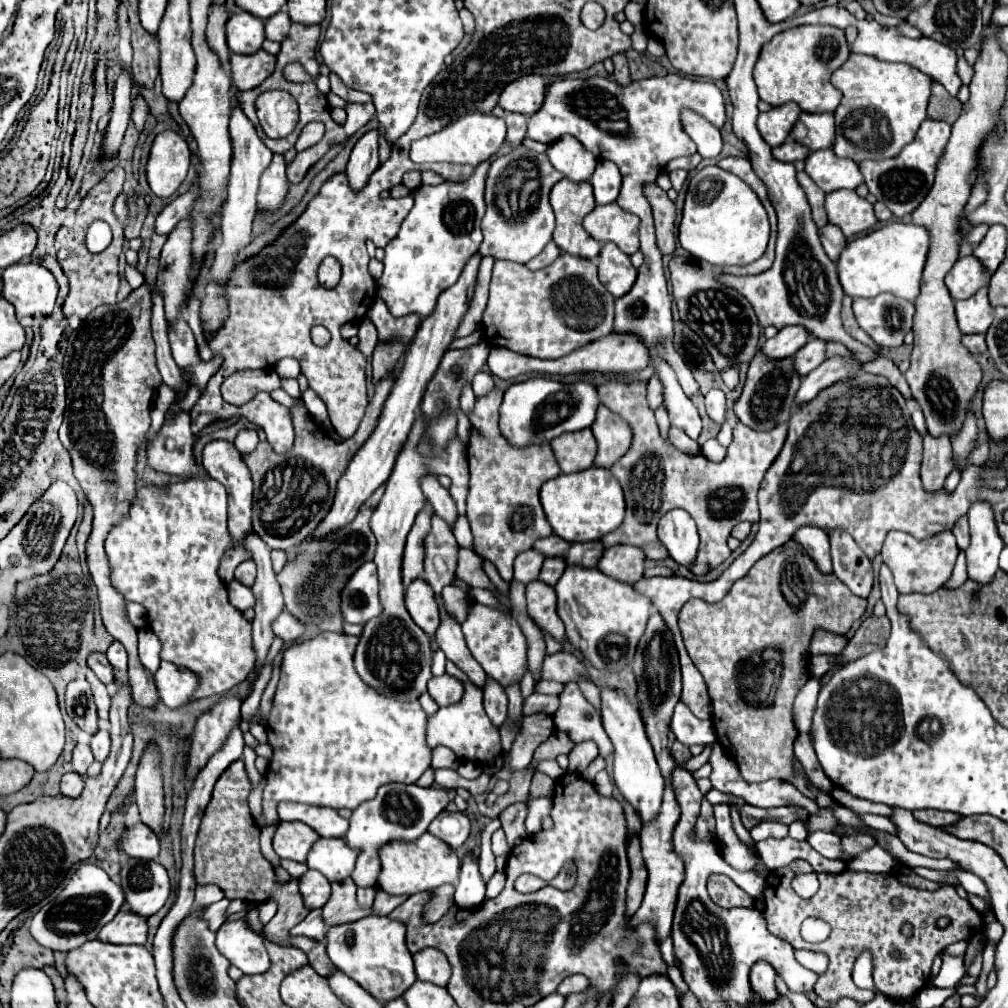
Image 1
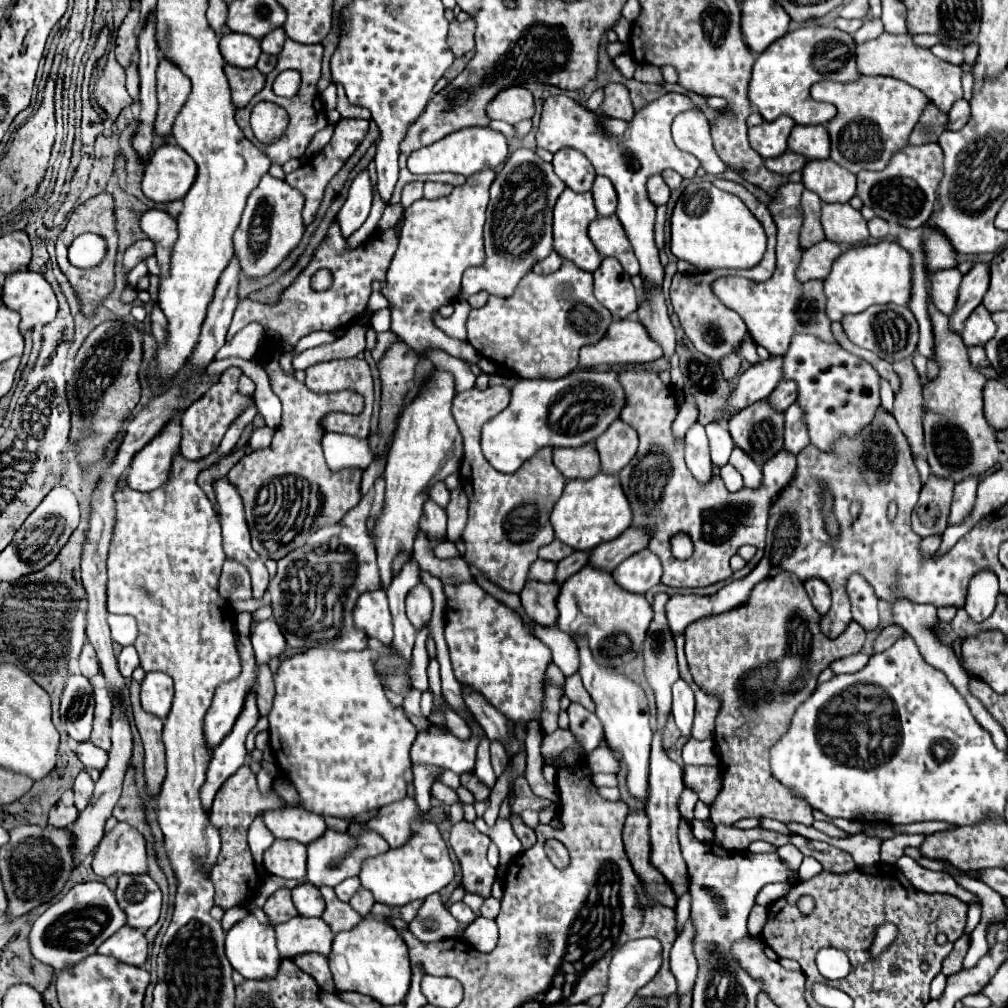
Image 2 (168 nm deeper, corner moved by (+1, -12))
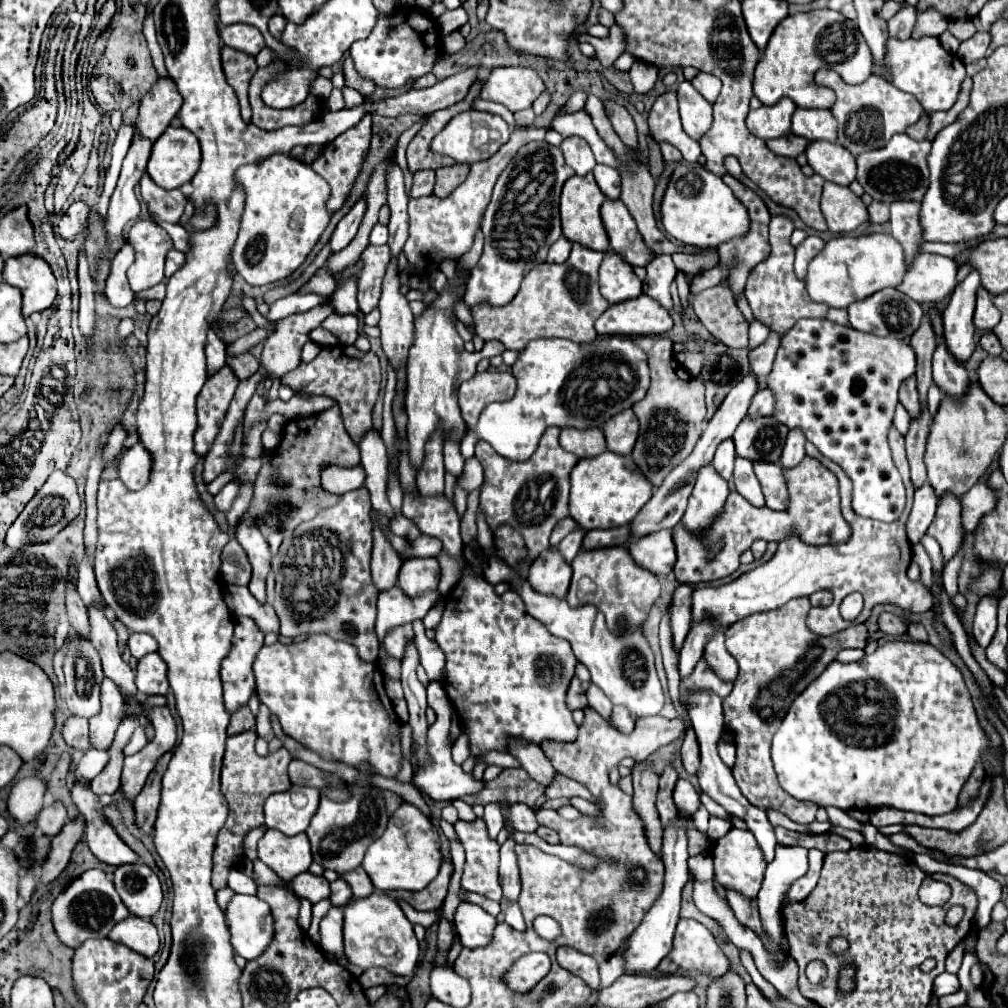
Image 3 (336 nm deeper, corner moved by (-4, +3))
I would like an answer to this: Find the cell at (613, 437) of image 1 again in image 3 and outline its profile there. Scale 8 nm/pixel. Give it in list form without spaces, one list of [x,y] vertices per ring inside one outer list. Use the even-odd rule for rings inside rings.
[[[624,409],[602,425],[608,451],[616,455],[630,455],[638,437],[638,421],[632,409]]]

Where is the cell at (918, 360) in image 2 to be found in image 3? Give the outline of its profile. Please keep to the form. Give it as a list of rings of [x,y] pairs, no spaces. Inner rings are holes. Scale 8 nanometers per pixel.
[[[932,385],[932,387],[930,387],[930,393],[928,393],[928,411],[930,411],[932,415],[936,415],[940,403],[942,403],[942,393],[940,393],[940,389],[938,389],[936,385]]]

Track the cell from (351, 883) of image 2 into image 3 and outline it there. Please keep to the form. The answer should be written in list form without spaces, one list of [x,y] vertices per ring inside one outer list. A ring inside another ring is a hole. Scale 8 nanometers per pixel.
[[[338,877],[334,883],[330,883],[330,891],[332,893],[330,893],[328,901],[332,901],[334,907],[346,905],[350,901],[350,897],[352,897],[352,889],[348,889],[348,883],[342,877]]]

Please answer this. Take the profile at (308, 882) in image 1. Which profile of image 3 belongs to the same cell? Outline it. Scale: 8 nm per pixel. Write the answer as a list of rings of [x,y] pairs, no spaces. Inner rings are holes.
[[[312,873],[296,875],[290,885],[294,887],[294,891],[300,897],[308,899],[312,905],[322,901],[322,899],[328,899],[328,895],[330,895],[330,883],[324,877],[318,877],[318,875],[312,875]]]

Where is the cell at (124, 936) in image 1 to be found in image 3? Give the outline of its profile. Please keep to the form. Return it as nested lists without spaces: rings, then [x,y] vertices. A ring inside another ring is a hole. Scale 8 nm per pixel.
[[[128,915],[124,921],[114,925],[114,929],[108,933],[108,939],[116,943],[124,943],[126,947],[134,949],[136,953],[148,959],[154,957],[160,949],[156,927],[148,919],[140,919],[132,915]]]

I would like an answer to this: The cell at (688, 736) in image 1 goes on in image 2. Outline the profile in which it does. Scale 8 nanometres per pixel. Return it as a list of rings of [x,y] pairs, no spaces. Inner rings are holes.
[[[677,680],[673,686],[673,718],[681,736],[685,738],[691,738],[693,708],[695,708],[693,690],[683,680]]]

